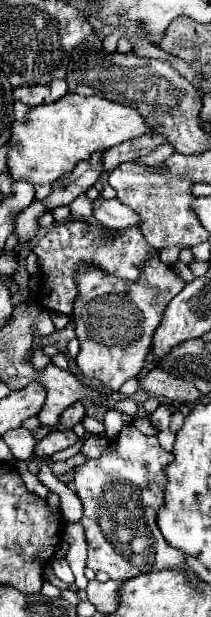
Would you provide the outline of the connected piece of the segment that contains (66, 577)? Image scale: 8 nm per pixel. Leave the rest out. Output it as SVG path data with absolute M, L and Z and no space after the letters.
M54 559L52 561L52 569L54 569L54 573L64 581L64 583L74 583L74 573L72 573L72 569L68 567L68 563L66 563L66 559Z

